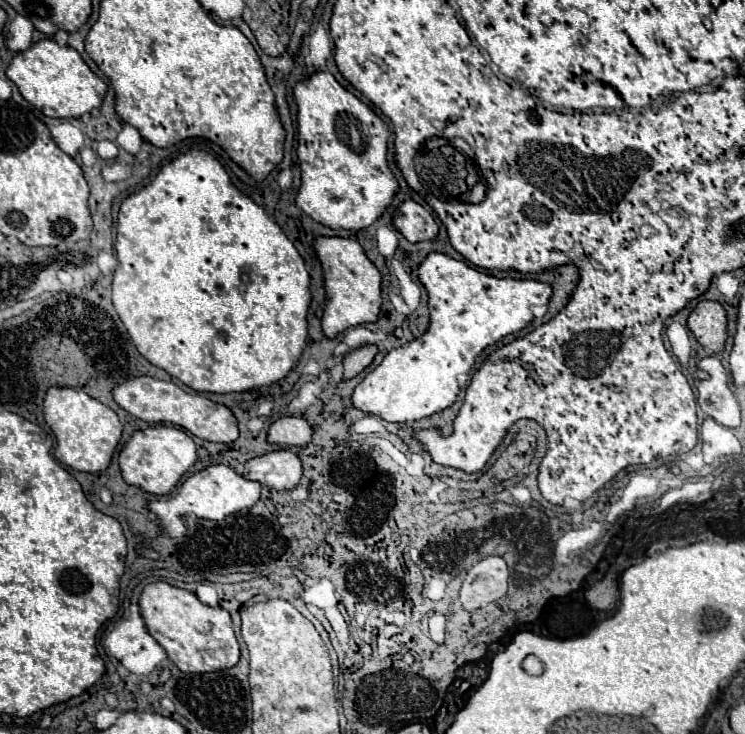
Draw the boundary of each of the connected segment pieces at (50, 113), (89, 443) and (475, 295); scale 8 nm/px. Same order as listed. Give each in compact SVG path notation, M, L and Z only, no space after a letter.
M41 39L27 51L17 53L5 73L19 87L21 95L47 117L81 117L83 113L101 107L107 91L107 83L89 69L81 55L69 45L57 45L55 39Z
M51 387L43 401L43 415L57 437L55 457L85 473L99 473L109 467L113 451L121 439L121 421L107 405L89 397L83 389Z
M429 253L425 261L419 265L419 281L425 285L429 293L429 313L431 323L423 337L413 339L407 345L401 345L387 353L381 365L365 375L365 379L353 391L353 405L363 413L379 415L385 421L405 423L429 417L453 405L457 399L457 375L469 373L475 363L475 357L487 347L503 337L521 331L527 323L533 321L533 307L547 305L553 289L549 283L541 283L535 279L511 279L511 277L493 277L483 273L463 261L457 261L445 253Z

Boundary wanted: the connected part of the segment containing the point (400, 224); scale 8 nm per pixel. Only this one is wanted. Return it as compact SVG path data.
M411 199L399 205L397 215L393 217L393 227L411 243L433 239L439 231L433 215Z

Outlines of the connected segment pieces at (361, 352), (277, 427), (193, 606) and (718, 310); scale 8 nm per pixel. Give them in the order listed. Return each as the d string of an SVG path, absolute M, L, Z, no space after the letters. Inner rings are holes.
M365 345L365 347L353 349L351 353L347 353L343 359L343 381L357 377L365 367L373 363L377 353L379 353L377 345Z
M279 417L271 423L267 439L277 445L307 445L313 437L313 425L303 417Z
M165 581L149 583L139 597L141 617L153 639L165 649L167 657L185 673L207 673L229 669L239 661L239 643L227 609L209 607L195 593L173 587Z
M699 301L687 319L687 327L705 349L719 353L727 337L725 321L725 309L717 301Z

